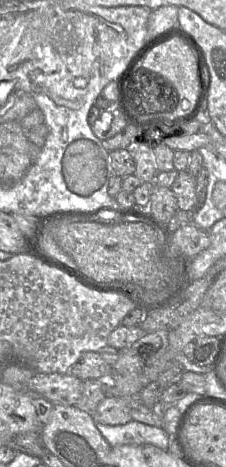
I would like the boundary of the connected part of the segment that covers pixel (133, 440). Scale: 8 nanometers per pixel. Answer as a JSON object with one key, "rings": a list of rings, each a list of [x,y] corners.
{"rings":[[[134,420],[116,426],[96,423],[96,427],[112,448],[141,444],[151,444],[162,450],[169,447],[169,435],[164,429]]]}

